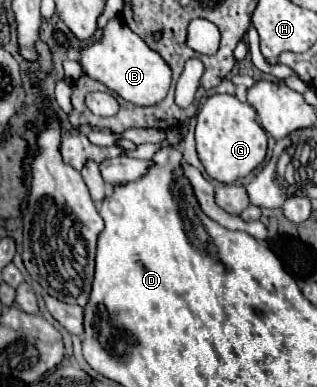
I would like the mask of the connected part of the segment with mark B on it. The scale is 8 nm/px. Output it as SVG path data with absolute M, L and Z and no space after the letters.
M120 19L108 21L102 39L84 45L78 51L80 51L78 63L82 65L84 75L104 83L108 89L116 91L122 99L134 105L156 105L166 97L170 89L172 71L168 69L166 61L156 51L148 49L148 45Z

